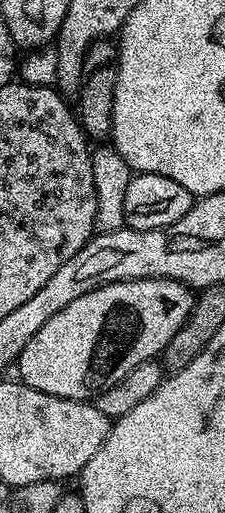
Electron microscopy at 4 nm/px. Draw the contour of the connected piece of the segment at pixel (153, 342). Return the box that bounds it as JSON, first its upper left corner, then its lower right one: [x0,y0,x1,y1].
[17,278,196,402]

